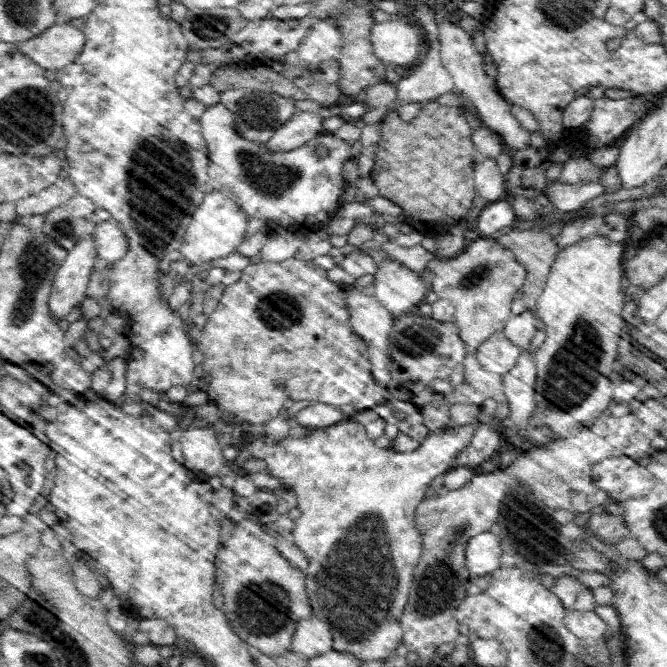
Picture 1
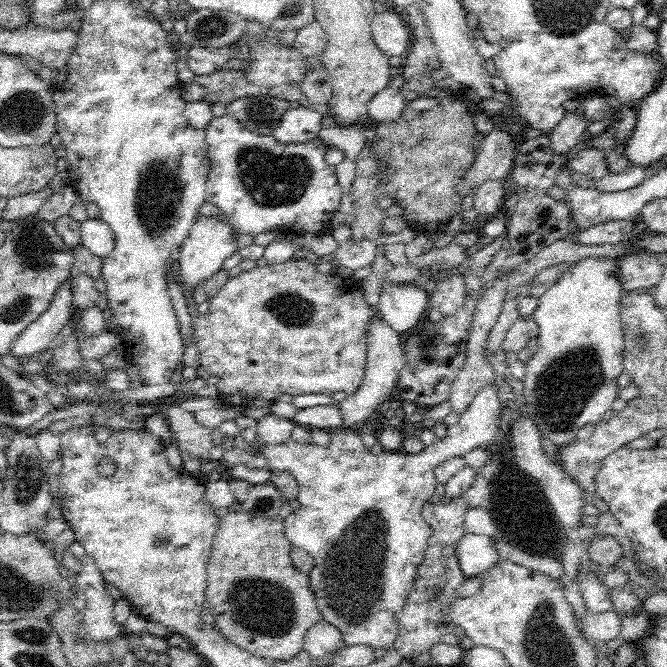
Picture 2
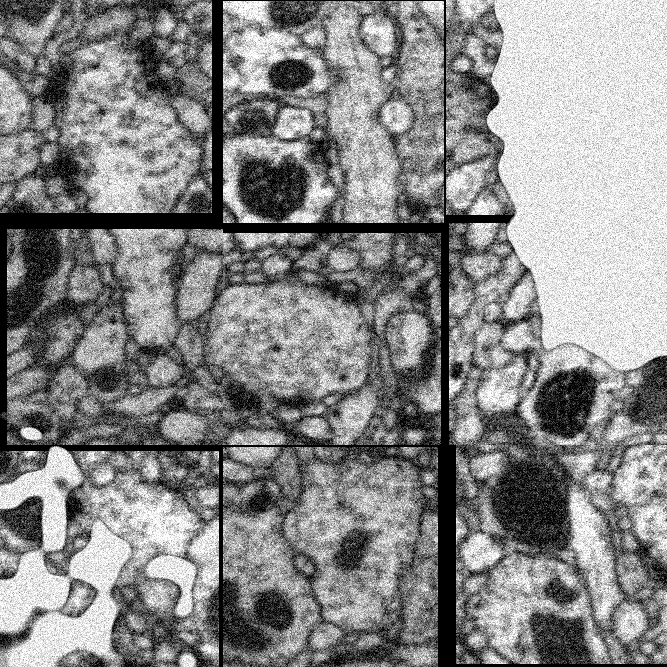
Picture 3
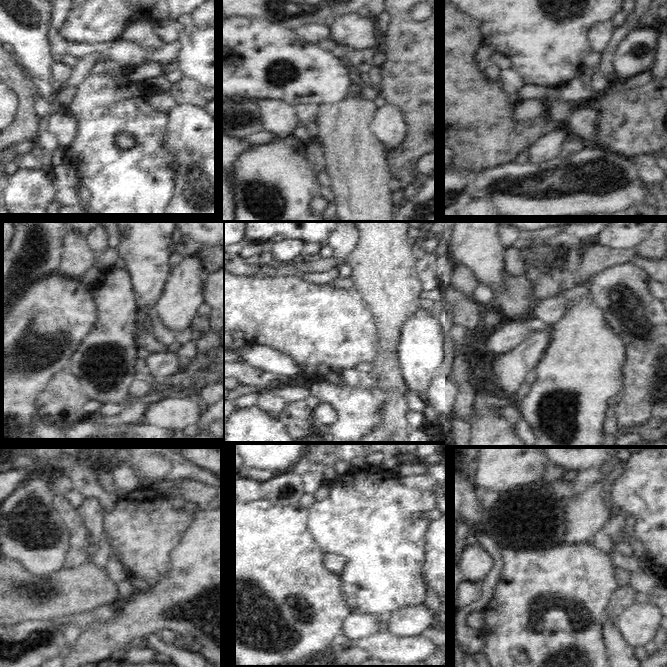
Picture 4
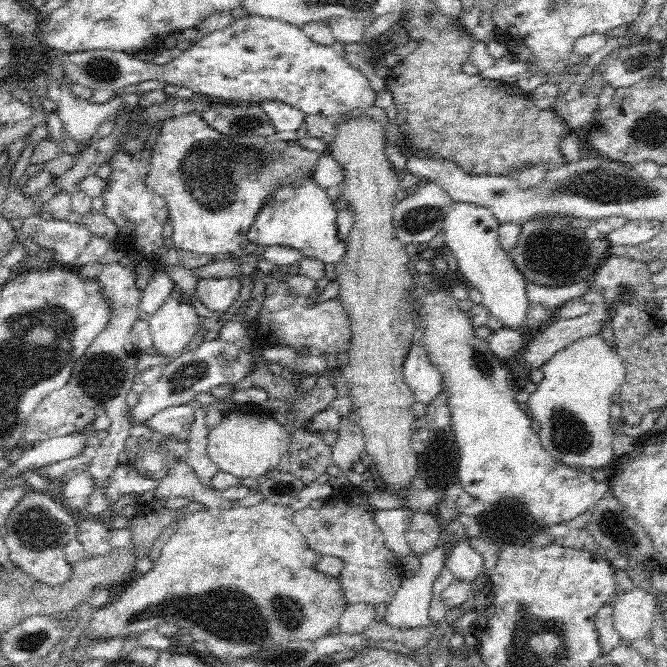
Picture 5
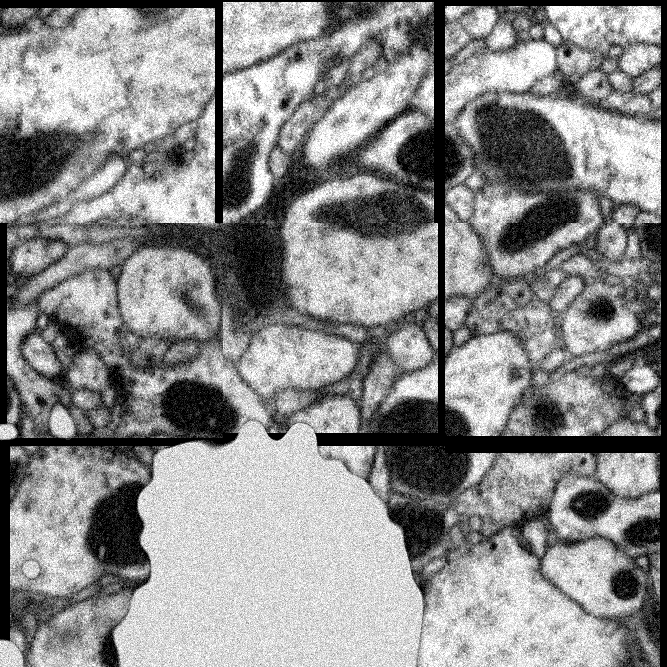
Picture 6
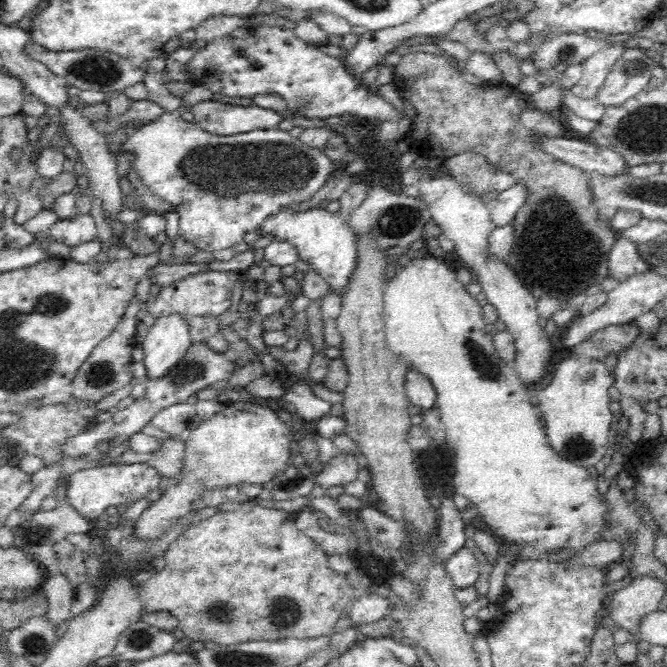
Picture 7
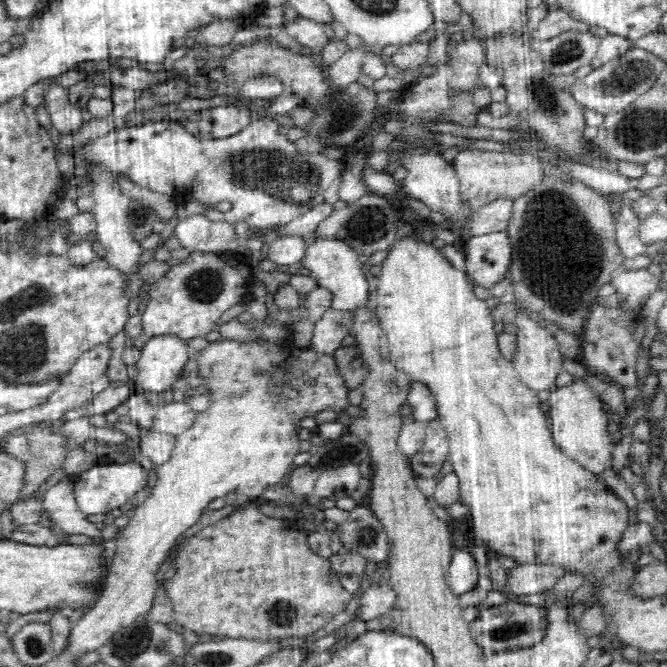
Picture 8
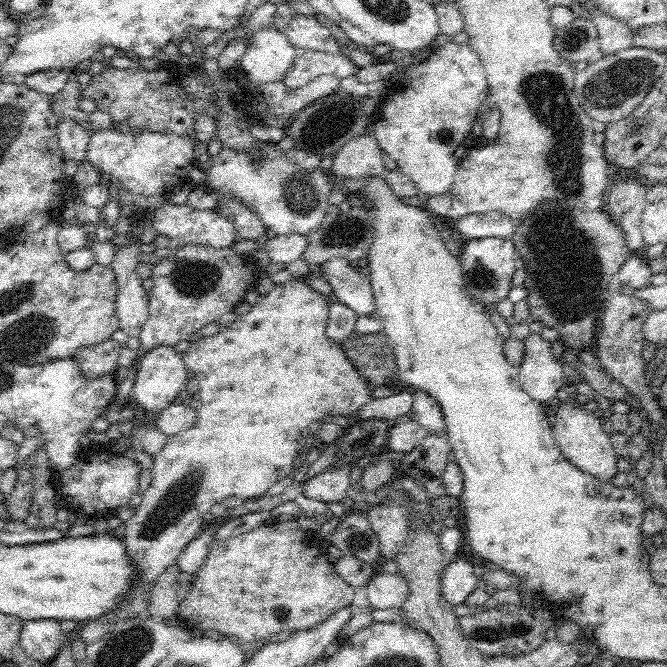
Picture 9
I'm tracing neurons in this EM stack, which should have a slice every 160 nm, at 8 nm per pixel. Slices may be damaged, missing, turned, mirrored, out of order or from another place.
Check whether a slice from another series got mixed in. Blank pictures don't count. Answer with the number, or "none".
6

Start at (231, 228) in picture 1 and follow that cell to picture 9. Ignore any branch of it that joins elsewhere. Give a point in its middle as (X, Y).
(162, 374)

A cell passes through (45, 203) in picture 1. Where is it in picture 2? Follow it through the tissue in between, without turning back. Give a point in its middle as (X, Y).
(28, 204)

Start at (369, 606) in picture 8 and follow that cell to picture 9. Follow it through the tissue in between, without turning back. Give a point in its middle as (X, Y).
(387, 590)

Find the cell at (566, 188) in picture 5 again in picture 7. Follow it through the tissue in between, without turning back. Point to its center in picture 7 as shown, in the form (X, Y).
(661, 199)

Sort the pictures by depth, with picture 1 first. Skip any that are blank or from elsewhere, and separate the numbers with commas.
1, 2, 3, 4, 5, 7, 8, 9

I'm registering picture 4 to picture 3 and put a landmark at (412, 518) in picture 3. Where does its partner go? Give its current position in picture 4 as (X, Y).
(433, 514)

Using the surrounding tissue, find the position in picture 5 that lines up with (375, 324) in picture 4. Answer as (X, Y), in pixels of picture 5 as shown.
(373, 328)

